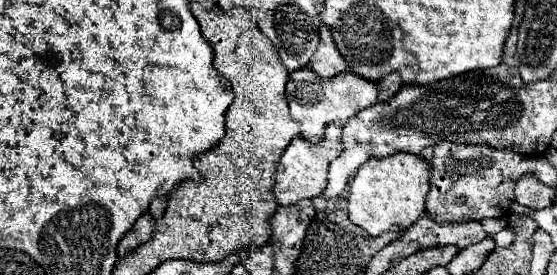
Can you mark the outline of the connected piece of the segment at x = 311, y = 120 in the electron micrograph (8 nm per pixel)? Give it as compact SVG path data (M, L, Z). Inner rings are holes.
M296 69L290 73L288 85L286 85L286 97L290 105L290 115L294 121L298 121L298 136L304 137L310 143L318 143L324 133L326 123L346 123L352 115L358 111L374 105L378 99L378 87L372 81L362 79L354 73L336 75L332 79L318 79L310 69Z

